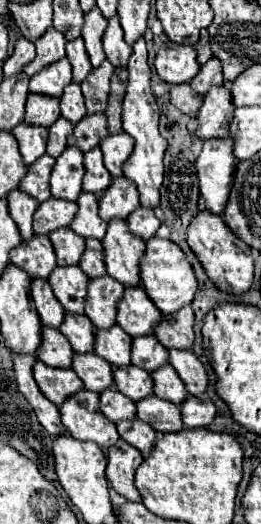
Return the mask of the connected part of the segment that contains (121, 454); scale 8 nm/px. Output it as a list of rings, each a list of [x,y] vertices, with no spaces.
[[[121,439],[117,441],[117,445],[111,445],[107,449],[107,481],[119,495],[129,501],[141,501],[141,495],[133,485],[135,469],[141,461],[141,453]]]

